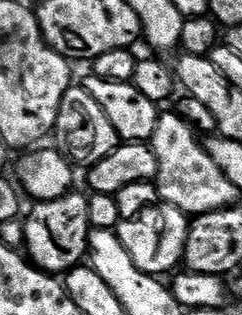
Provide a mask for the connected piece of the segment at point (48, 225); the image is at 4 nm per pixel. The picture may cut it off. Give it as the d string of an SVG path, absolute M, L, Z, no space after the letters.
M71 190L55 200L44 200L33 205L23 223L24 252L35 268L51 274L65 274L87 259L90 247L89 199L78 190Z

